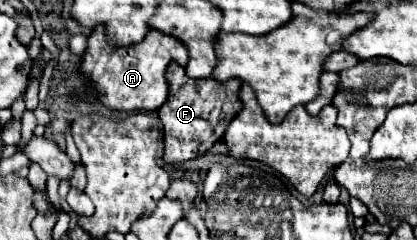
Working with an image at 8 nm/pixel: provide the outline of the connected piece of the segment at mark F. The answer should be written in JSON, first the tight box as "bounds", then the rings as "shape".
{"bounds":[158,63,242,165],"shape":[[[170,63],[166,71],[166,81],[170,87],[170,95],[166,103],[160,107],[158,117],[164,127],[164,163],[174,165],[188,159],[196,159],[204,155],[216,141],[222,139],[228,123],[238,115],[242,103],[238,99],[240,81],[214,81],[214,79],[190,79],[178,63]]]}

